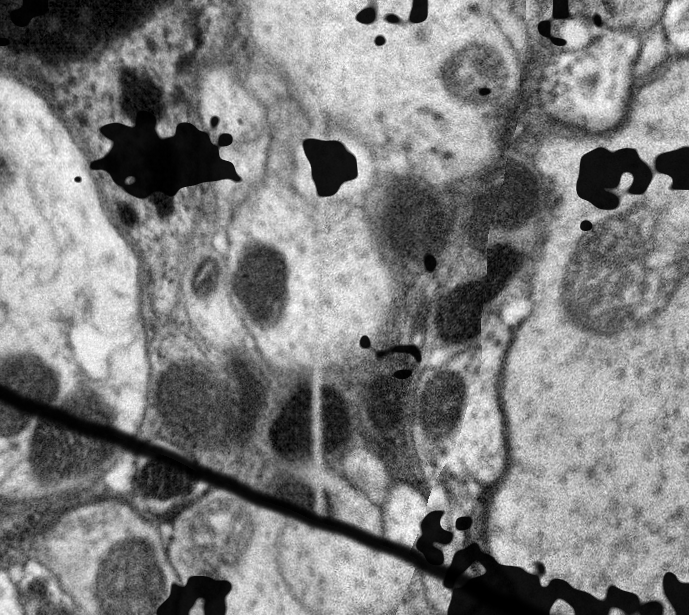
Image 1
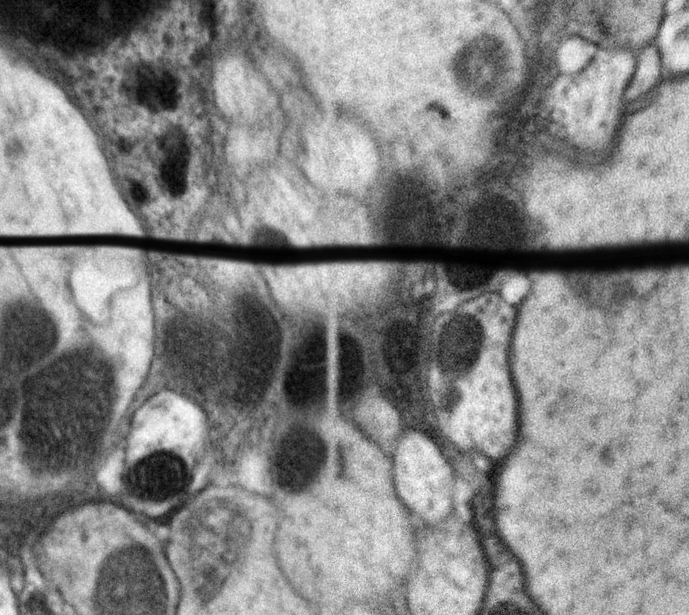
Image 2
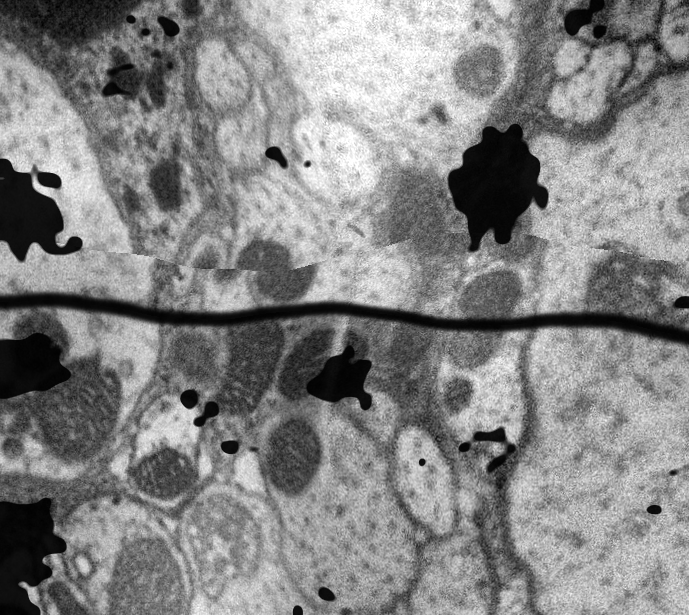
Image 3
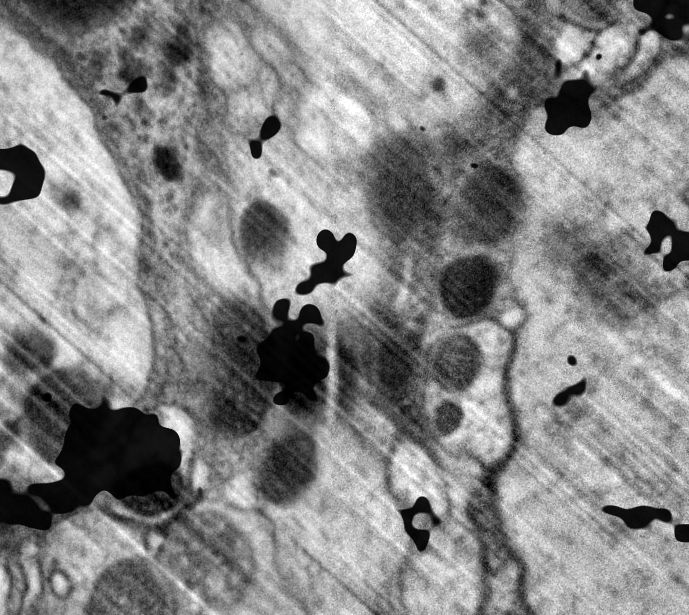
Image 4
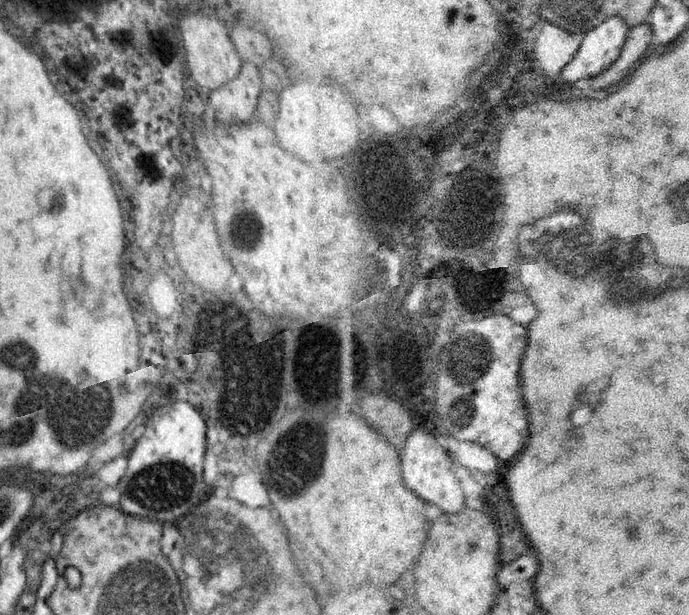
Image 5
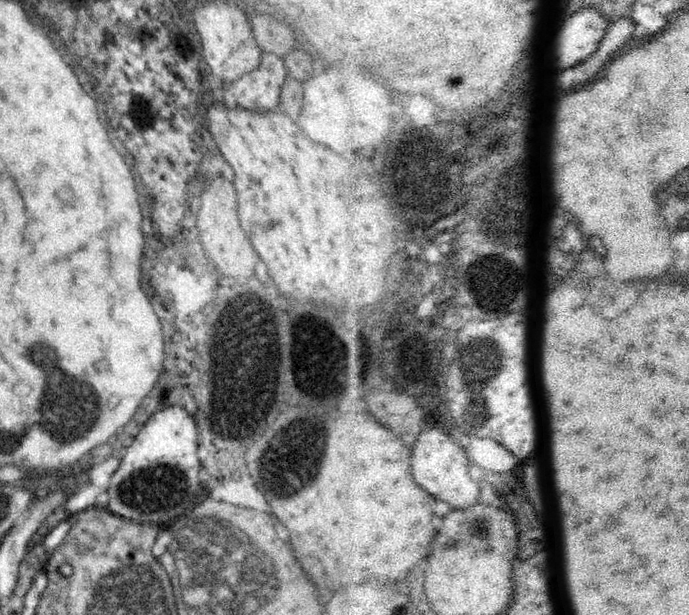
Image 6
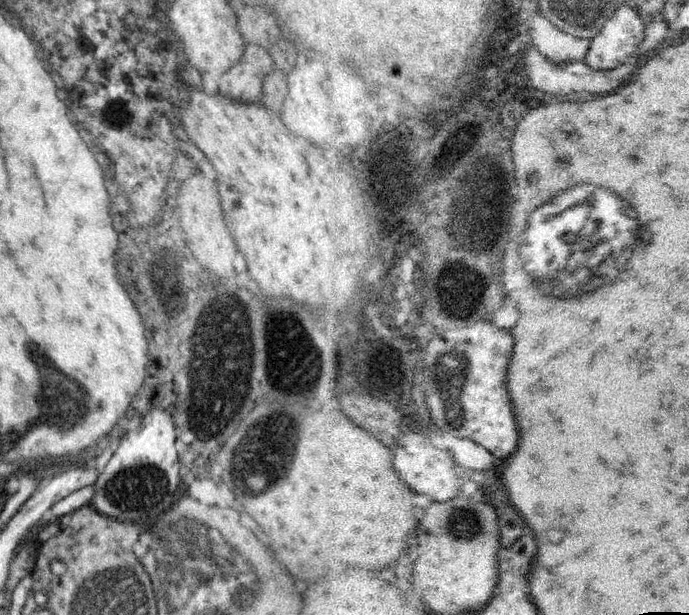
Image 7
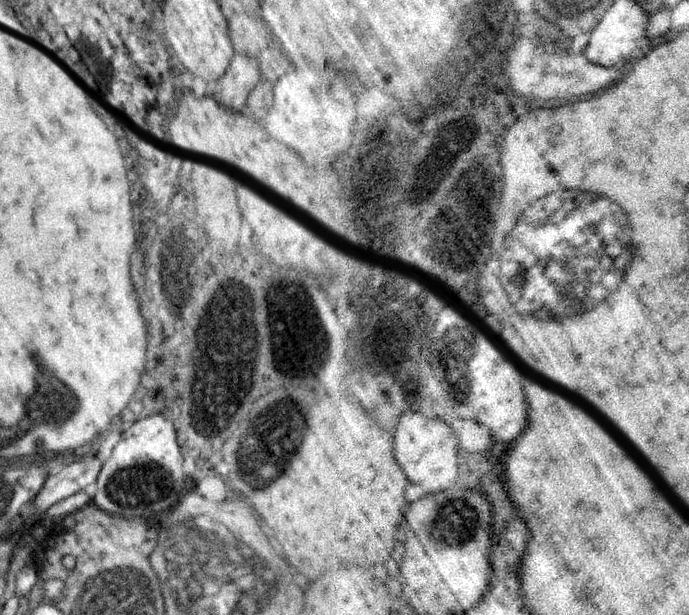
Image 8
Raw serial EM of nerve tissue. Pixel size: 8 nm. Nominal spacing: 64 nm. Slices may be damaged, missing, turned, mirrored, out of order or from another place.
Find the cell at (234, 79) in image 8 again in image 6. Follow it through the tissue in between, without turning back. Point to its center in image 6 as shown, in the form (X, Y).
(260, 91)

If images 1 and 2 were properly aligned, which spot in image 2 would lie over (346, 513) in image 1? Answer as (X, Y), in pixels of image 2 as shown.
(358, 467)

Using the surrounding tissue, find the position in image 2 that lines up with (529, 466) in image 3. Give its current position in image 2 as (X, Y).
(518, 457)

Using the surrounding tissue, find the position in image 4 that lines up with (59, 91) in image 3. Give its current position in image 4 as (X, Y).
(63, 81)

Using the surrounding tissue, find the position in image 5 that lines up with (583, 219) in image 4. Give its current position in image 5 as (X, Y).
(569, 222)

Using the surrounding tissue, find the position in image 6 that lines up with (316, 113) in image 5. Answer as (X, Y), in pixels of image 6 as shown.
(348, 109)

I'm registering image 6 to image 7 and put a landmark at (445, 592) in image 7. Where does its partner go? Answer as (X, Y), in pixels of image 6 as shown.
(457, 598)

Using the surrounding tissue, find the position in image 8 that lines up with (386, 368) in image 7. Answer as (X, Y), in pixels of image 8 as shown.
(396, 345)

